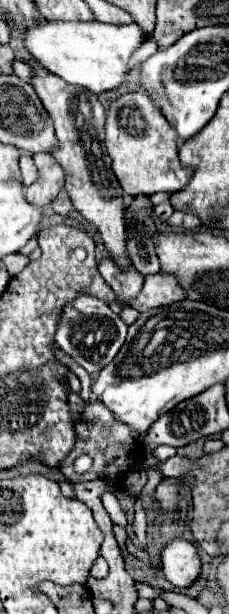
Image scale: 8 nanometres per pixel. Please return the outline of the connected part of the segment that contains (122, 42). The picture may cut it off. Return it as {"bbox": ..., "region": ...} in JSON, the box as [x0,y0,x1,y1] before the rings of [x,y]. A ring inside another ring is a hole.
{"bbox":[25,21,143,93],"region":[[[43,21],[37,27],[29,29],[25,47],[45,69],[59,75],[71,85],[81,85],[91,93],[103,93],[119,89],[129,77],[131,71],[127,63],[135,49],[143,43],[143,31],[139,25],[109,25],[91,21],[87,25],[79,23],[49,23]]]}

